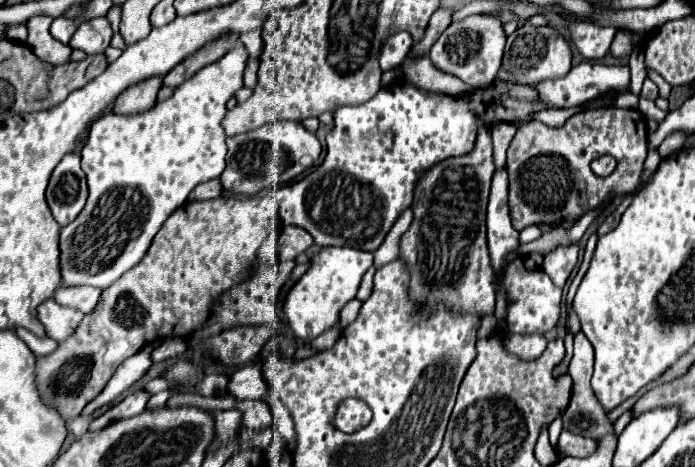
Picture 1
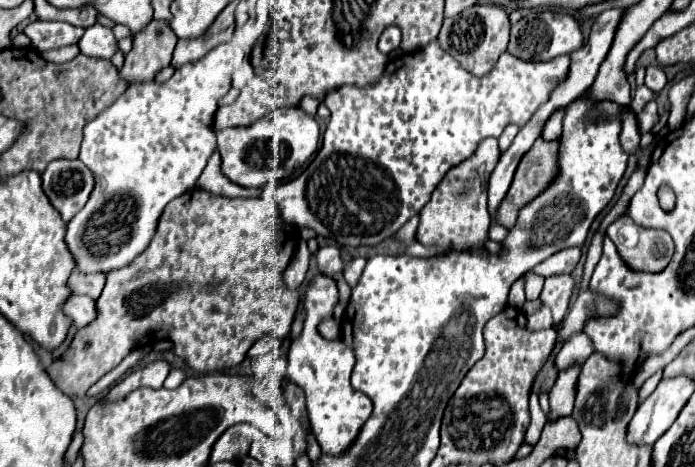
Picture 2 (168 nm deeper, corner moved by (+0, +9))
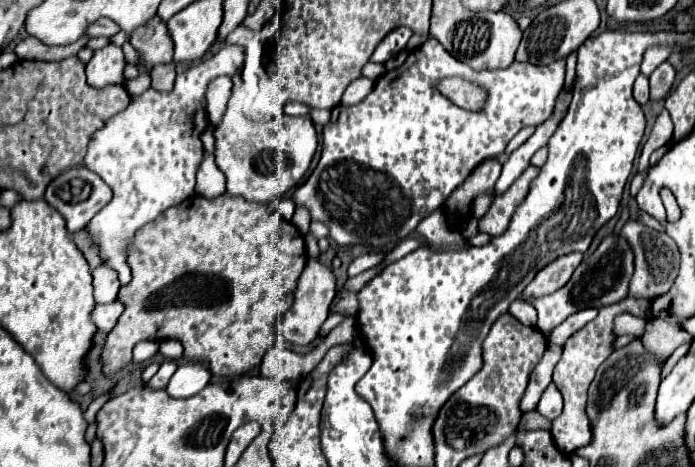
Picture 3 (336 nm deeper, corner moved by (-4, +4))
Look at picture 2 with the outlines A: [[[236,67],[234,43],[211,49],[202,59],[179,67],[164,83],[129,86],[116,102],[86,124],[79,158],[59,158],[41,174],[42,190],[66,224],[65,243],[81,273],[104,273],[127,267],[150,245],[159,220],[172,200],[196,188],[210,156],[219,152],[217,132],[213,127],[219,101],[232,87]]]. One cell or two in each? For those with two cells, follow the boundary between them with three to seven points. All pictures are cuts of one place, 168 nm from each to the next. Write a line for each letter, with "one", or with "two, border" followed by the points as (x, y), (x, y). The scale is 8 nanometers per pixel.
A: two, border (79, 158), (91, 172), (94, 183), (87, 200), (66, 225)

